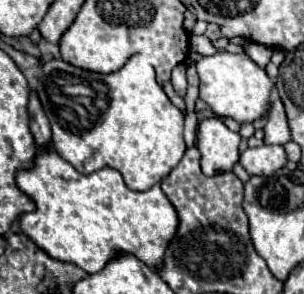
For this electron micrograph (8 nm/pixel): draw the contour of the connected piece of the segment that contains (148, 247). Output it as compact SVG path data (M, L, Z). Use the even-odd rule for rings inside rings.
M53 149L39 151L35 167L17 173L17 185L37 205L33 213L21 215L19 221L23 233L49 257L75 263L87 273L99 273L119 253L133 253L145 265L159 269L159 263L163 263L163 251L167 251L167 243L171 243L171 235L175 235L175 227L179 227L179 215L175 215L175 207L171 207L171 201L163 195L159 185L147 191L131 191L121 173L111 167L103 167L91 175L81 175Z

